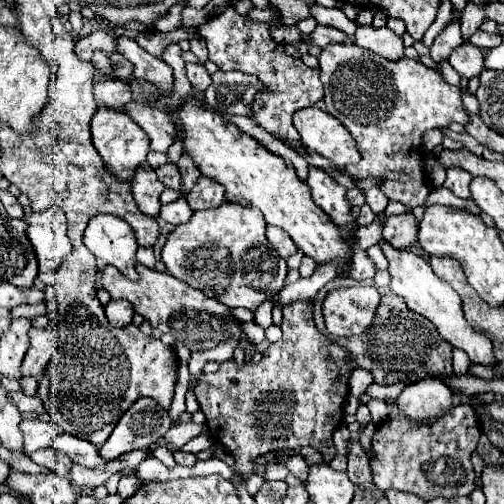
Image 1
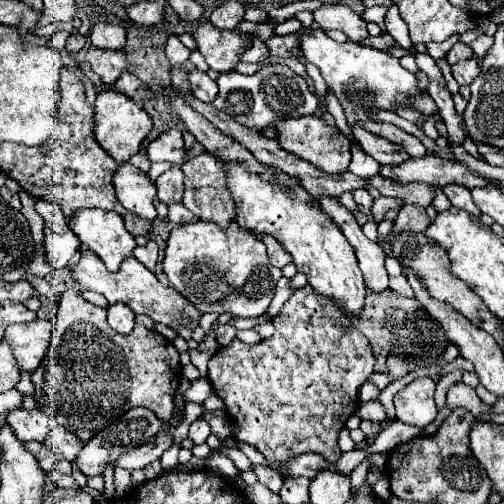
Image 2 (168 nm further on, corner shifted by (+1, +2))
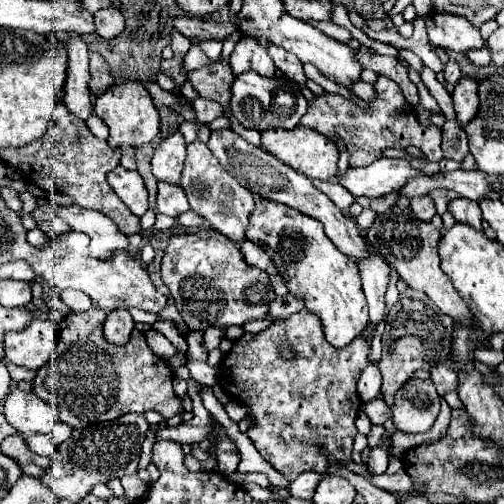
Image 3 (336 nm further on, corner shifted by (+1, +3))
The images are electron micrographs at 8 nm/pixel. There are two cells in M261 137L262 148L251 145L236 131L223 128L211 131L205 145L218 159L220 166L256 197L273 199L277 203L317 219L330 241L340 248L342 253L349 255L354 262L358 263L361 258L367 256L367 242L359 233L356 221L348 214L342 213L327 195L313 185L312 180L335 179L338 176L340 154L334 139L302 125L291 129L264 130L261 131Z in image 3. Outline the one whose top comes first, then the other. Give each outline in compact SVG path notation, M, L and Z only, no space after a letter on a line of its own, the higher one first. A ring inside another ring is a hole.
M297 125L291 129L274 128L261 131L262 148L268 150L282 163L292 166L298 173L310 178L310 180L335 179L338 176L338 153L334 139L324 136L323 133Z
M229 128L211 131L205 145L218 159L220 166L224 167L225 171L228 171L242 187L248 188L248 191L255 194L256 197L262 196L273 199L277 203L287 205L295 211L300 211L304 215L317 219L323 226L324 233L329 237L330 241L340 248L342 253L349 255L354 262L358 263L361 258L368 255L367 242L359 233L356 221L349 217L348 214L342 213L327 195L314 187L310 178L298 173L298 171L292 169L292 166L282 163L268 150L251 145L236 131Z

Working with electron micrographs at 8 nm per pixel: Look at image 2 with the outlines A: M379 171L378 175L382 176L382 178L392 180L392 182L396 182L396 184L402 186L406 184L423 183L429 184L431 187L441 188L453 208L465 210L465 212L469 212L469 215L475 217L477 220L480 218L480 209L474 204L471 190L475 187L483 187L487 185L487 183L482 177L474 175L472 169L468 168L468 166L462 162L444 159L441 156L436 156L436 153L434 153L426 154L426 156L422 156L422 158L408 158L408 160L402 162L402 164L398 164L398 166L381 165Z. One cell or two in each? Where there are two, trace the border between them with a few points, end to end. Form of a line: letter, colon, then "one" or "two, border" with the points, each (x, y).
A: two, border (441, 188), (446, 184), (456, 183), (470, 191)

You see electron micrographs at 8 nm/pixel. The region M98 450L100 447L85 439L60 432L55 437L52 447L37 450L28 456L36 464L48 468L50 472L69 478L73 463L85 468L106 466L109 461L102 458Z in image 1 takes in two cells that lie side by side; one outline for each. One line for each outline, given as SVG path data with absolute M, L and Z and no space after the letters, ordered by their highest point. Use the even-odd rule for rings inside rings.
M60 432L55 437L52 447L64 454L68 454L70 461L79 464L79 466L85 466L85 468L102 467L109 463L108 460L101 457L101 453L98 453L100 447L65 432Z
M50 447L37 450L28 456L33 462L36 462L36 464L48 468L50 472L63 478L69 478L70 468L72 468L74 462L70 461L68 454L64 454Z

